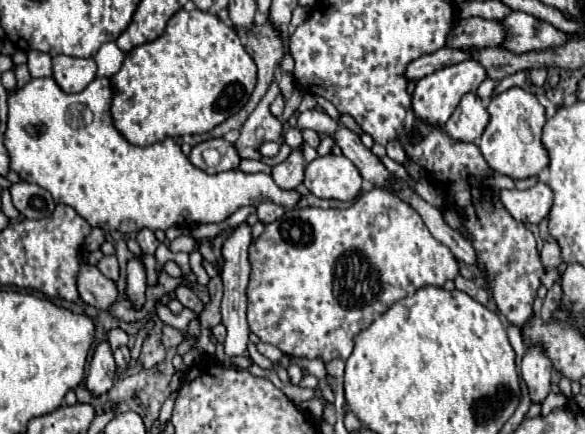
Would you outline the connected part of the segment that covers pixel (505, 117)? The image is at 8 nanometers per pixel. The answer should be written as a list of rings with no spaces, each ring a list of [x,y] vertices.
[[[511,87],[499,95],[493,97],[493,101],[487,107],[491,119],[489,125],[481,137],[479,151],[483,153],[487,165],[503,175],[509,175],[511,179],[529,179],[537,177],[547,165],[549,155],[547,149],[541,143],[541,129],[547,121],[545,107],[537,101],[537,97],[529,91],[523,91],[519,87]]]

